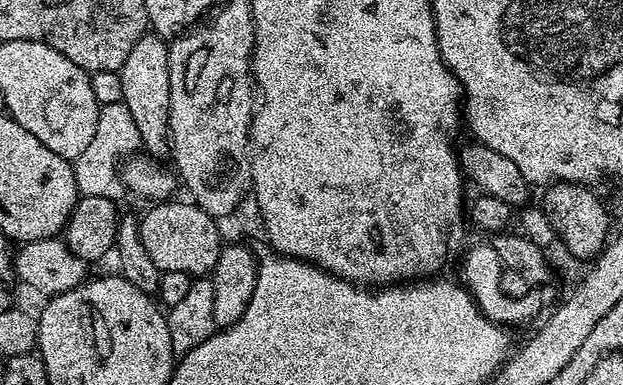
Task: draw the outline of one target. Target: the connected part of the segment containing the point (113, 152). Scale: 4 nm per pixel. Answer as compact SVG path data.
M122 102L102 105L100 122L96 125L96 133L92 136L92 141L84 148L84 153L80 153L80 157L72 161L79 196L121 200L124 188L120 174L120 161L139 154L141 145L142 138L140 133L136 133L136 121L132 121L132 113L128 113L128 105Z

